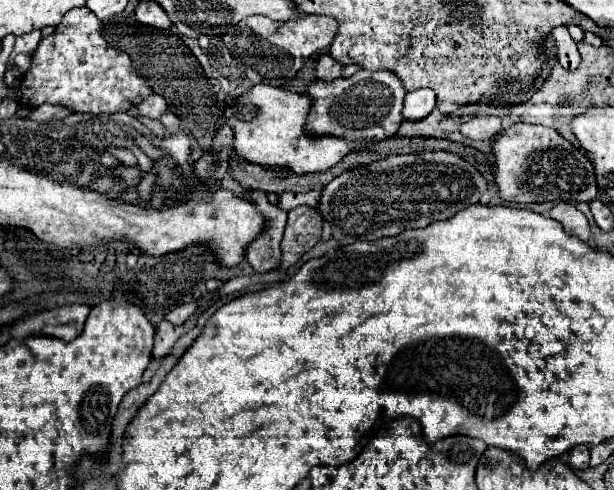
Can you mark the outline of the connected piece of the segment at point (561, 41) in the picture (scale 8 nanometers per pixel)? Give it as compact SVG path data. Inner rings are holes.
M555 27L551 37L555 39L557 43L557 59L559 63L565 67L565 69L575 69L581 61L579 53L577 53L577 47L575 47L575 41L571 39L569 31L565 27Z

